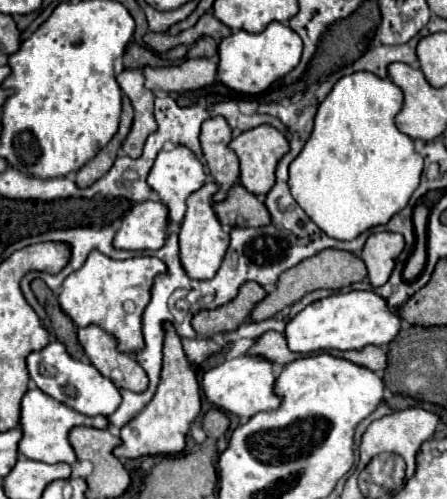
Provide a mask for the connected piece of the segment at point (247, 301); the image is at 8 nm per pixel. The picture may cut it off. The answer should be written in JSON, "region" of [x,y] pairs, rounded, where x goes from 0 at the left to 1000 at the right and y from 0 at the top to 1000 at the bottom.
{"region":[[[553,563],[535,575],[530,595],[517,599],[508,611],[494,611],[472,623],[436,627],[427,651],[450,675],[477,675],[481,667],[521,663],[544,643],[553,643],[570,607],[579,607],[588,595],[593,595],[588,575],[570,563]]]}

